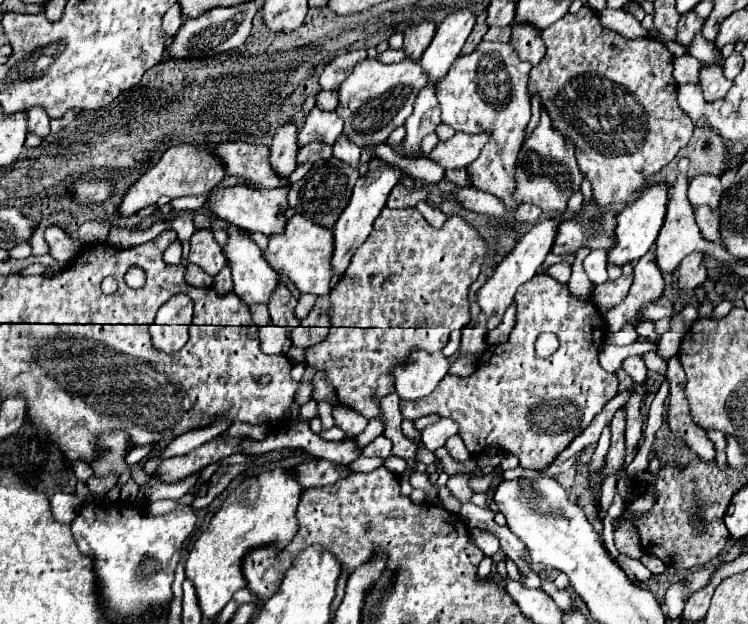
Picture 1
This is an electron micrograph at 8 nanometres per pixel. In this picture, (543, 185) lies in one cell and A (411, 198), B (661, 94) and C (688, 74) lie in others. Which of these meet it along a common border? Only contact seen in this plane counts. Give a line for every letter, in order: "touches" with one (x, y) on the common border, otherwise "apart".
A: apart
B: touches (565, 137)
C: apart

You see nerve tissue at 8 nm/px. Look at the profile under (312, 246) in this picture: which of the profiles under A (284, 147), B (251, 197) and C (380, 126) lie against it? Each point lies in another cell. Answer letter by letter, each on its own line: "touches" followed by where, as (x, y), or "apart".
A: apart
B: touches (282, 232)
C: apart

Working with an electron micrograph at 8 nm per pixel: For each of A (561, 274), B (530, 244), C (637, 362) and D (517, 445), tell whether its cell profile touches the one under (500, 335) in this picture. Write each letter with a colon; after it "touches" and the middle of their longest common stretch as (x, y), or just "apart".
A: apart
B: touches (502, 317)
C: apart
D: touches (511, 329)

